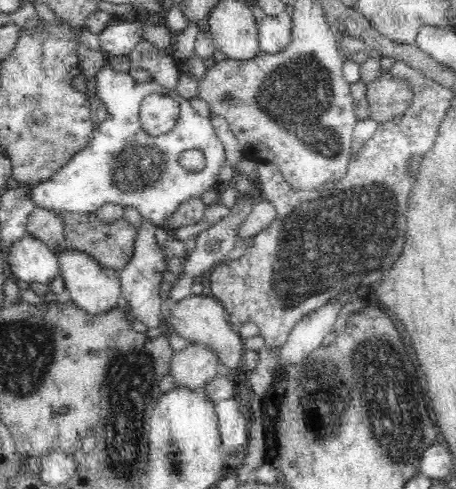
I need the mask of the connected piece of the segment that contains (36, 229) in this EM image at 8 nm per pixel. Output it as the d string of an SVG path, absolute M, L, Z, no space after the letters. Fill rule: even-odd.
M35 208L28 217L26 233L33 234L53 253L69 249L66 245L63 220L54 211Z

